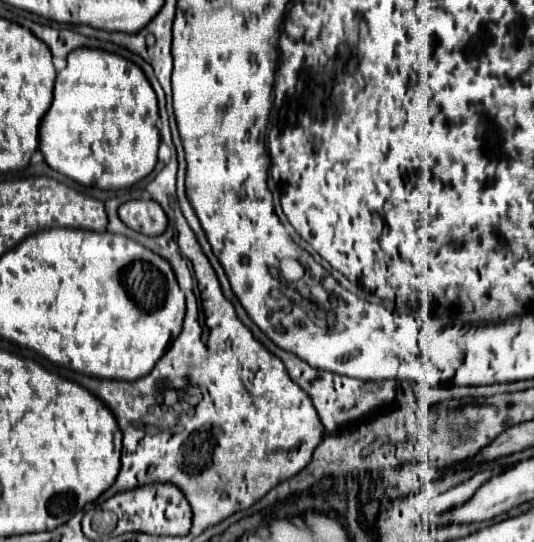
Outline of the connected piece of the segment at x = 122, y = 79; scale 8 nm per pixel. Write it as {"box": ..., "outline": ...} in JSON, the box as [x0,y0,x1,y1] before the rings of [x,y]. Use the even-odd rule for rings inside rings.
{"box":[39,48,157,190],"outline":[[[77,48],[67,56],[67,66],[57,74],[51,108],[39,126],[39,152],[53,170],[77,184],[99,190],[129,188],[149,176],[157,164],[157,122],[157,96],[139,66],[99,48]]]}

